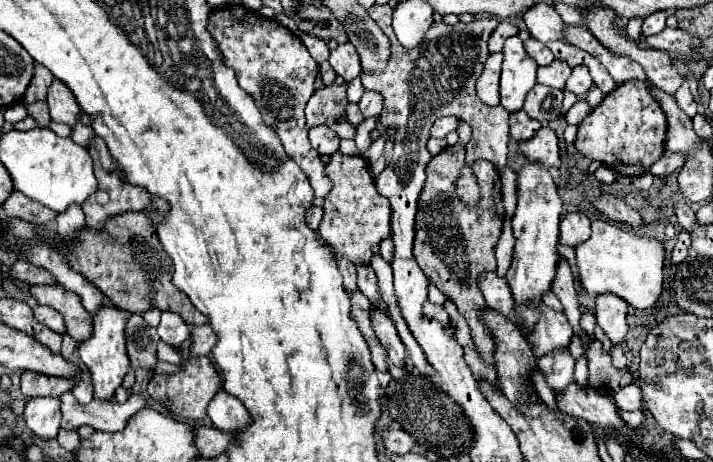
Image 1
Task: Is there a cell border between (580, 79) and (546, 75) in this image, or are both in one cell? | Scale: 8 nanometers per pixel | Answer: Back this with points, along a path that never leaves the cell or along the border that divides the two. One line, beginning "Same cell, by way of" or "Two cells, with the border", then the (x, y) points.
Two cells, with the border (564, 89), (565, 84), (569, 79), (569, 76), (571, 76), (572, 74), (572, 67)

